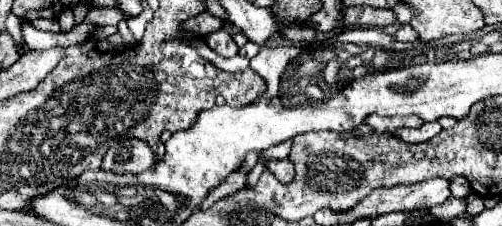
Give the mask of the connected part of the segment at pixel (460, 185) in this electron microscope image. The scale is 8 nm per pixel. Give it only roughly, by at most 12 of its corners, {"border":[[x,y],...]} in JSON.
{"border":[[461,175],[451,179],[451,191],[455,197],[463,199],[469,195],[467,179]]}

